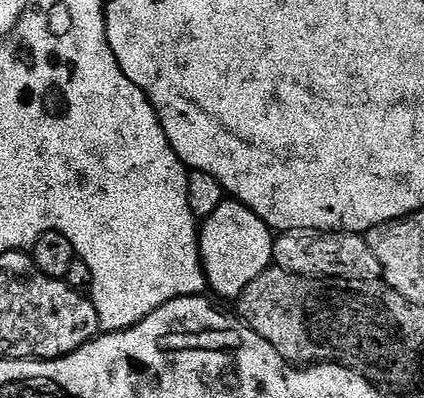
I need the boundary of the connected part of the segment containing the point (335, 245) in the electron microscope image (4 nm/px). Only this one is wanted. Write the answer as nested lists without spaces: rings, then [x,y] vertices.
[[[283,230],[274,239],[274,261],[277,269],[305,278],[339,278],[340,280],[381,279],[380,260],[368,248],[362,234],[327,232],[324,230]]]

